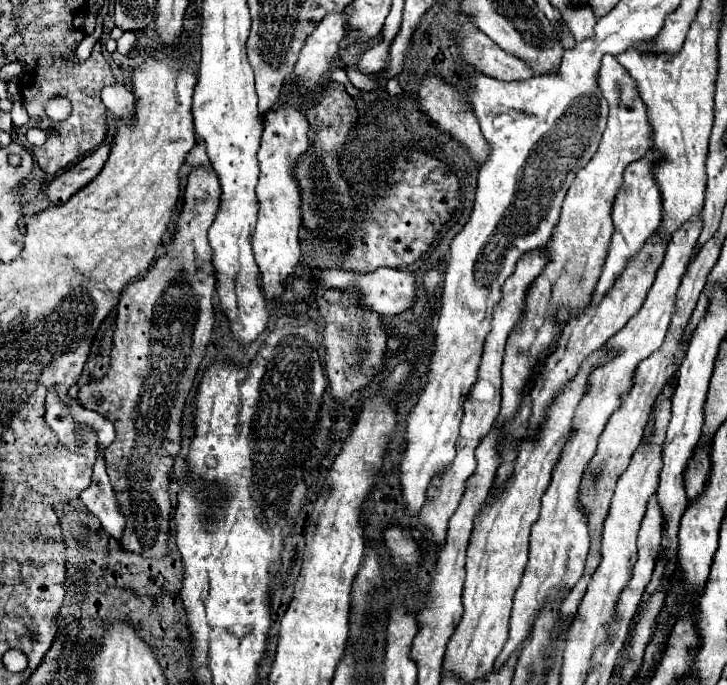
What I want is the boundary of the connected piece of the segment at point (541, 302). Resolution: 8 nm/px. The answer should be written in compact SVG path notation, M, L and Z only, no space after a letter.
M605 55L605 59L601 59L599 89L609 103L607 129L597 153L577 173L567 191L561 219L549 239L549 263L531 285L527 293L525 317L507 341L503 359L503 403L497 423L509 421L519 409L523 389L535 373L535 363L541 359L559 331L559 325L555 321L557 309L561 305L569 305L571 311L575 311L589 305L589 295L593 295L597 275L601 275L601 263L605 263L605 247L609 247L609 235L613 235L613 219L609 211L613 209L613 199L621 189L623 171L629 163L641 159L649 151L649 117L645 115L645 105L637 95L637 85L633 83L633 79L629 79L629 73L617 63L613 55Z

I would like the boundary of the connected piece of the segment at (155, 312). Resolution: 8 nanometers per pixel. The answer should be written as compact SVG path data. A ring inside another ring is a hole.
M213 167L195 169L189 175L187 189L183 195L183 211L175 223L173 241L165 247L163 257L157 257L153 267L143 279L129 283L117 305L115 333L111 345L111 369L103 379L91 381L79 391L79 403L85 409L101 413L115 427L115 441L105 451L107 475L111 479L119 509L127 519L123 533L123 547L127 551L145 555L149 559L161 559L169 555L169 519L171 519L171 497L169 497L169 473L173 461L181 451L181 417L185 411L187 395L193 387L197 369L203 361L205 349L211 341L215 325L213 291L215 273L211 265L211 247L207 241L207 229L215 221L221 203L221 187Z

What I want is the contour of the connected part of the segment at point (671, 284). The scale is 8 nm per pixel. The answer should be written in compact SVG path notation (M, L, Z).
M693 219L693 223L685 223L681 231L673 233L673 239L669 241L667 255L663 265L657 271L657 277L653 281L653 287L649 289L649 295L639 309L637 315L633 315L627 325L613 335L613 339L607 341L609 349L615 349L615 357L597 367L591 377L589 377L589 393L583 397L575 411L575 431L571 439L567 441L563 455L553 471L553 479L549 489L543 495L543 505L541 505L541 515L531 527L531 547L529 547L529 563L525 567L521 585L515 593L513 599L513 611L511 611L511 623L509 623L509 641L505 643L503 651L495 659L495 669L501 669L513 651L519 649L519 645L529 639L533 631L533 621L537 619L537 611L541 611L541 603L549 599L549 591L553 587L571 587L579 581L583 575L587 551L589 551L589 533L587 533L587 515L579 507L577 493L579 493L579 483L583 473L589 467L589 461L595 455L597 449L597 439L605 429L605 423L613 415L613 411L619 409L621 405L621 395L629 391L633 371L639 361L647 359L653 351L657 351L665 339L665 333L669 329L671 317L673 317L673 303L677 301L677 287L681 285L681 277L687 271L687 265L693 259L693 251L697 247L697 239L701 235L701 219Z

